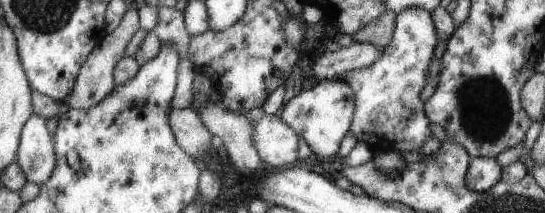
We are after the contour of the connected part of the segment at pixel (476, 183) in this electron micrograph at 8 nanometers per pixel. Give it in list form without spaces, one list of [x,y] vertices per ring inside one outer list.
[[[472,158],[462,182],[466,183],[473,193],[481,193],[500,181],[500,172],[501,168],[494,158]]]

